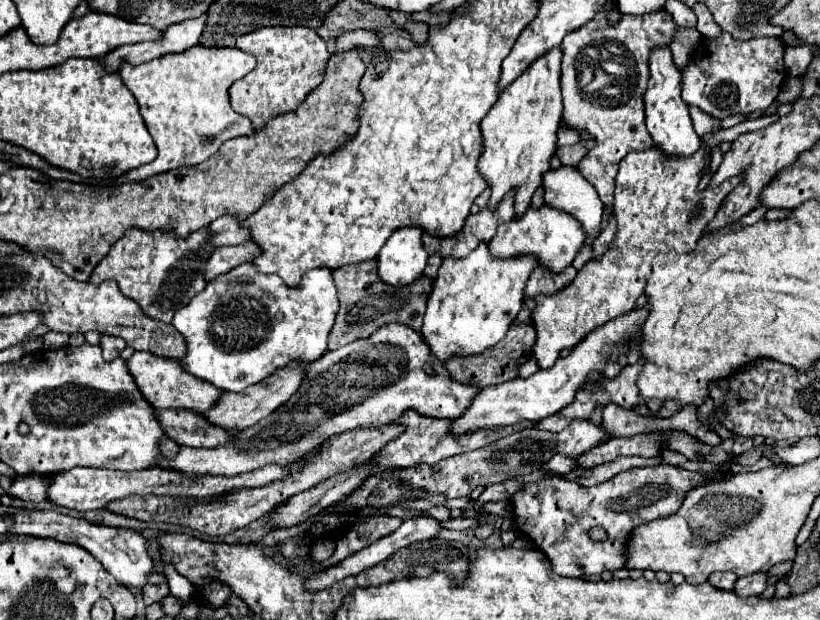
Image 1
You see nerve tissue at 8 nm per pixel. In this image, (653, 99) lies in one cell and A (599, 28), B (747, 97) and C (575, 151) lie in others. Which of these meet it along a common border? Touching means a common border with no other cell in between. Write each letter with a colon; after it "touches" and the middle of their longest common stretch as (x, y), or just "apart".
A: touches (646, 90)
B: touches (681, 92)
C: apart

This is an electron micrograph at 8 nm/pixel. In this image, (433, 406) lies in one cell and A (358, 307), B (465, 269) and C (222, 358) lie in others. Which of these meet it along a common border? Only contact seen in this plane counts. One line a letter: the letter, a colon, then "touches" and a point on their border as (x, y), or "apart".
A: touches (375, 331)
B: touches (426, 344)
C: touches (319, 359)

